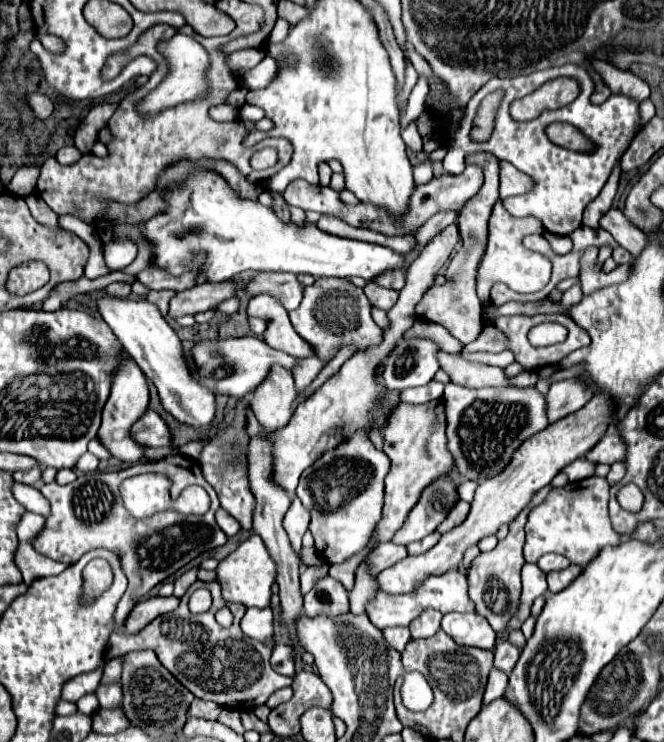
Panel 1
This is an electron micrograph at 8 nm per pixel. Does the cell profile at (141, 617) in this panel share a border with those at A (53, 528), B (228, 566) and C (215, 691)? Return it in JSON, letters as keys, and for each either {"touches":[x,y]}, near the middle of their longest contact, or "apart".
{"A":{"touches":[131,610]},"B":"apart","C":{"touches":[152,620]}}

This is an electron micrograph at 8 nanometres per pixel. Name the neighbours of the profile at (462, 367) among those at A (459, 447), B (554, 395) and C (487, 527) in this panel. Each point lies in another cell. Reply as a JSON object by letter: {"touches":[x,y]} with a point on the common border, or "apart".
{"A":{"touches":[479,387]},"B":"apart","C":"apart"}

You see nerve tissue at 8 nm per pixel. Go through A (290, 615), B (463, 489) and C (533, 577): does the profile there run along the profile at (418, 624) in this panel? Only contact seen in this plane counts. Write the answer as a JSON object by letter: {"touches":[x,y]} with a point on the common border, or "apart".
{"A":"apart","B":"apart","C":"apart"}

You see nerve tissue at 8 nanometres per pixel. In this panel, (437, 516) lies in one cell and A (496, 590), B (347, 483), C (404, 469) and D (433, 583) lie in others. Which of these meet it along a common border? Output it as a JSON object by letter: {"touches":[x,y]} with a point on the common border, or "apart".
{"A":"apart","B":"apart","C":{"touches":[416,503]},"D":"apart"}

